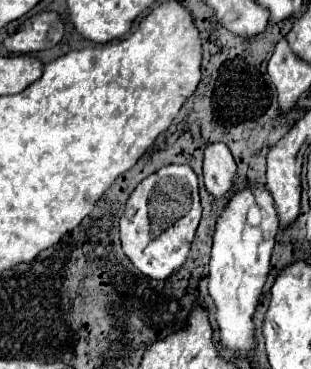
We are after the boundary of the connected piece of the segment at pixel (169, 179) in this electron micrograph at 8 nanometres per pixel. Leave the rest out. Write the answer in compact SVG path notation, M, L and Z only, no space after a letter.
M178 164L164 166L144 178L130 194L126 210L120 218L122 250L144 276L154 280L166 280L188 260L200 216L202 204L194 170L190 166Z

